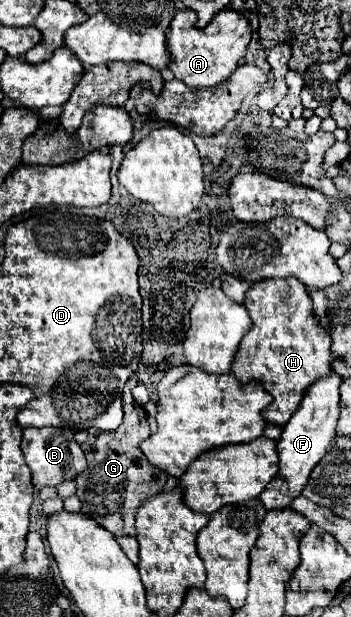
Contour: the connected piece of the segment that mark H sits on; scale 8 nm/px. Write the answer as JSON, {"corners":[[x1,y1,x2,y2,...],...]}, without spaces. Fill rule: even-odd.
{"corners":[[275,278,253,284,247,292,245,308,253,320,253,328,243,338,231,372,239,382,259,382,263,390,273,396,263,418,283,428,299,408,307,388,315,384,315,380,331,374,331,336,315,322,309,292,295,278]]}

